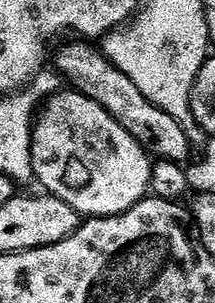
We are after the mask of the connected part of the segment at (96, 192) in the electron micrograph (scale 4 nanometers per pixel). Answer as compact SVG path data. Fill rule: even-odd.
M57 93L45 103L41 114L42 119L37 119L32 130L32 137L41 145L40 154L34 161L34 177L47 195L54 195L81 216L90 218L111 218L113 214L123 214L147 197L151 189L152 169L152 158L146 155L149 154L147 147L128 133L96 100L90 98L89 93Z

